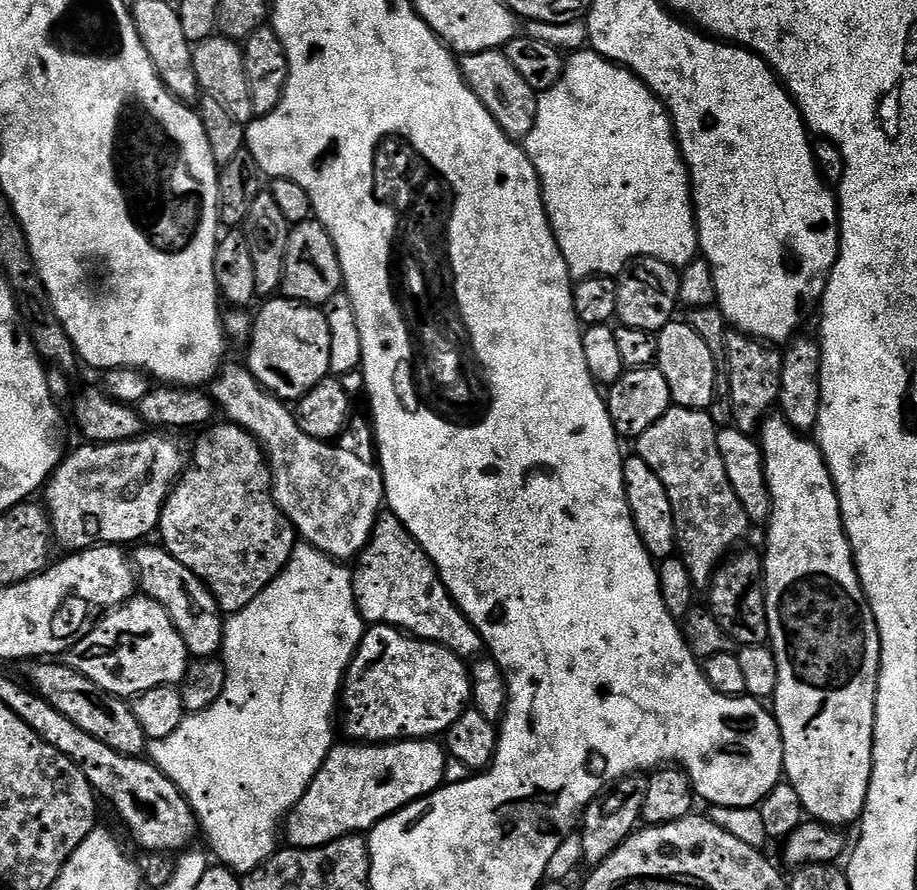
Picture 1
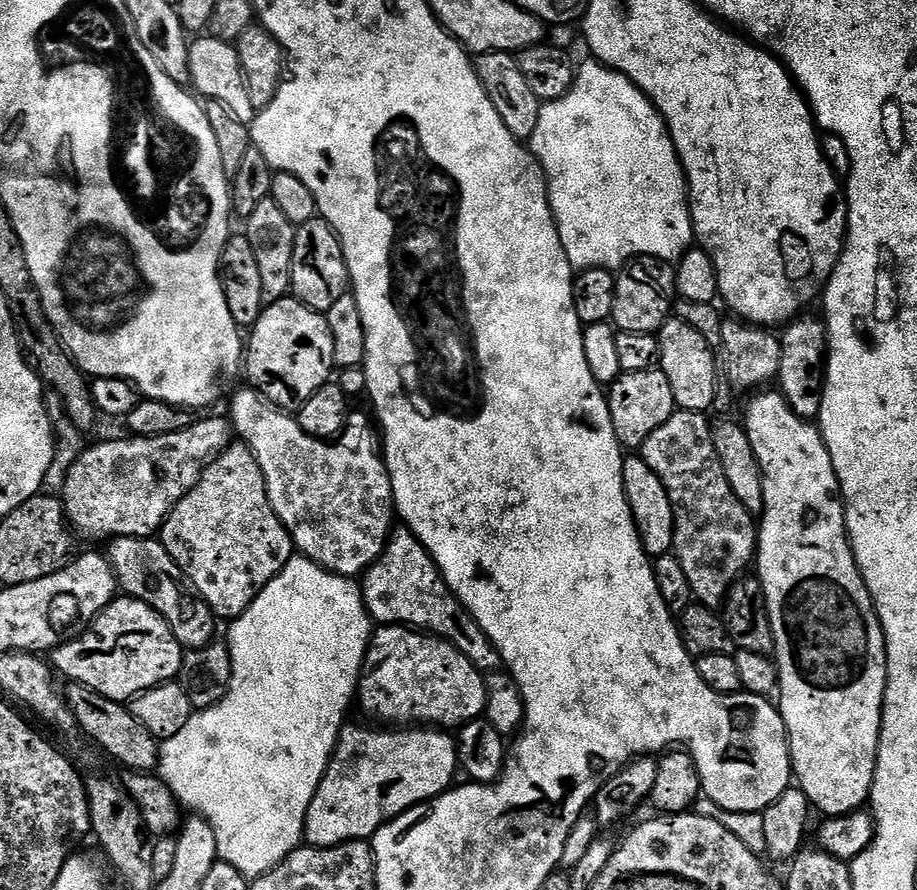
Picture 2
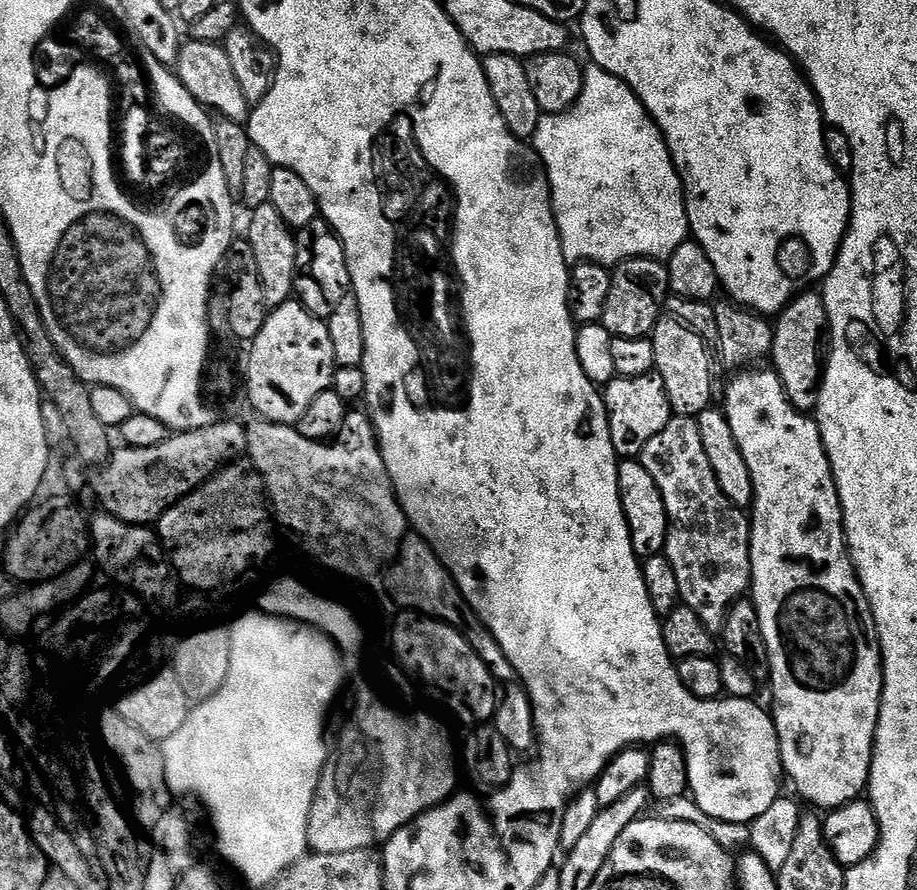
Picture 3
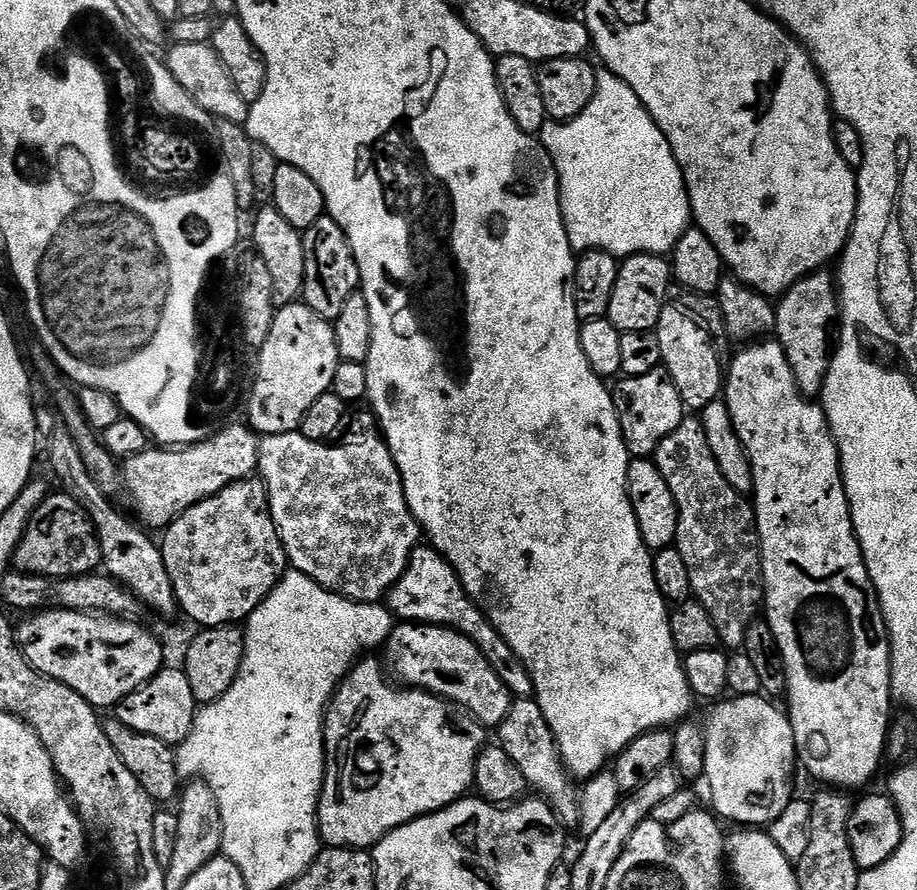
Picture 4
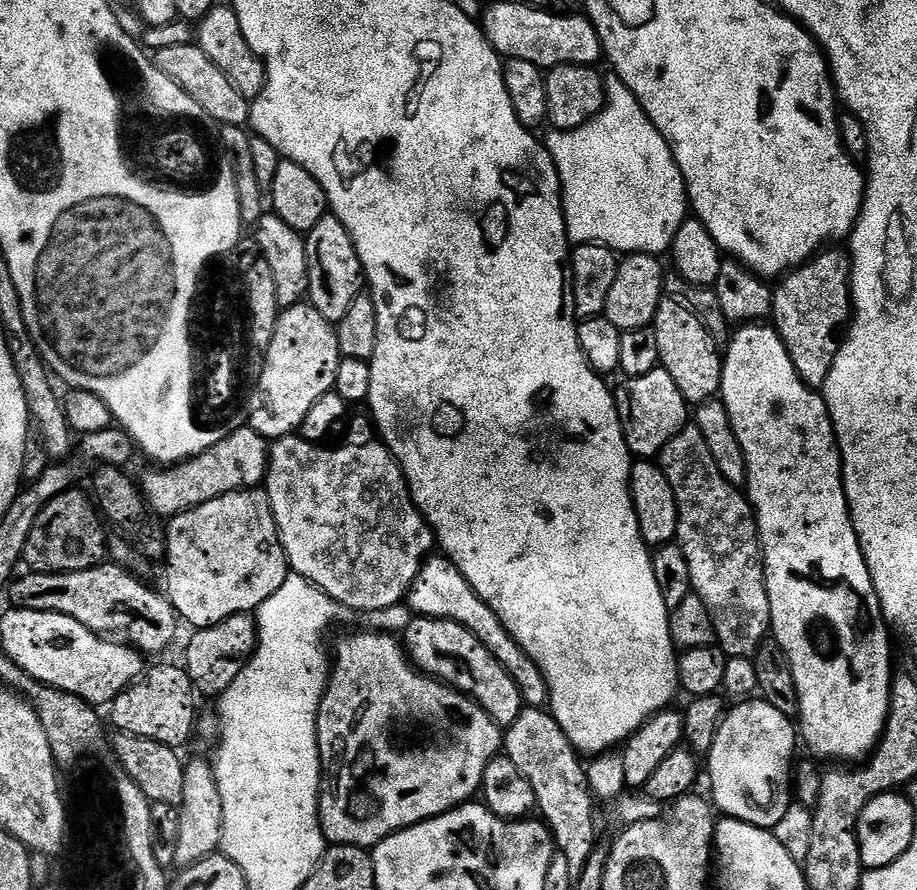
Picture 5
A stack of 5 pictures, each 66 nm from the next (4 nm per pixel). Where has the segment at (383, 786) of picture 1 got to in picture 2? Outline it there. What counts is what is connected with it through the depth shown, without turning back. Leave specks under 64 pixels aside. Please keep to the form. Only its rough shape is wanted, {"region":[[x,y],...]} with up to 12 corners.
{"region":[[345,723],[304,820],[332,848],[453,787],[444,730]]}

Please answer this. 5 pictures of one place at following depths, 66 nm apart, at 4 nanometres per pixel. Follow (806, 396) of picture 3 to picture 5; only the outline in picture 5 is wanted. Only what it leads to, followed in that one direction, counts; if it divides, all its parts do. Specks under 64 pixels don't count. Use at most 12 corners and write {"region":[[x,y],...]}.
{"region":[[849,253],[775,285],[770,317],[802,382],[823,389],[854,311]]}

